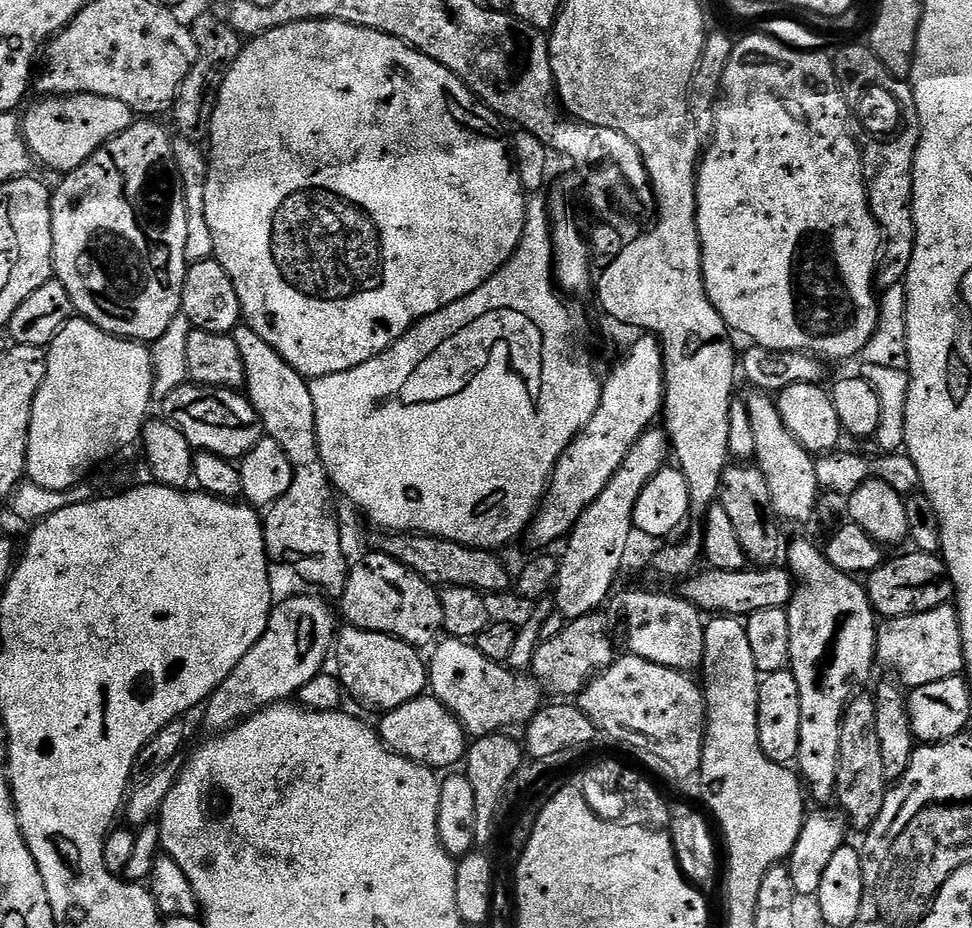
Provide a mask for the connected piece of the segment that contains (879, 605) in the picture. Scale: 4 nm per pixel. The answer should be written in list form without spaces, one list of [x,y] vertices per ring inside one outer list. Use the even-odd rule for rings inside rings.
[[[909,550],[905,556],[885,559],[884,563],[869,572],[866,577],[868,600],[872,604],[877,617],[913,616],[926,610],[934,610],[938,606],[949,603],[953,599],[952,579],[948,576],[948,568],[939,555],[932,555],[917,550]]]

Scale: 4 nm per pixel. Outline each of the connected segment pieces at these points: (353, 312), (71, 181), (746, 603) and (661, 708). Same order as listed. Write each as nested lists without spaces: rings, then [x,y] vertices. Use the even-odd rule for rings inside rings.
[[[307,20],[294,22],[290,26],[278,26],[261,36],[253,36],[241,47],[238,58],[226,74],[226,82],[222,82],[220,96],[216,99],[216,108],[212,112],[212,130],[210,145],[212,152],[208,156],[208,181],[206,182],[206,226],[210,226],[210,238],[214,238],[213,257],[230,274],[230,282],[234,282],[234,290],[238,290],[238,302],[242,320],[247,327],[253,328],[258,338],[266,338],[278,354],[294,370],[298,370],[305,378],[315,378],[326,374],[338,374],[342,370],[354,370],[354,366],[362,366],[362,362],[370,362],[378,354],[382,354],[400,336],[404,336],[417,320],[426,318],[430,314],[438,314],[446,306],[458,302],[458,298],[466,298],[466,294],[474,294],[482,282],[486,282],[495,272],[516,253],[518,242],[522,238],[524,229],[524,213],[526,211],[526,196],[520,187],[520,174],[516,171],[510,148],[500,141],[500,124],[496,113],[491,112],[481,100],[472,95],[472,91],[465,86],[456,75],[446,66],[434,62],[426,54],[416,48],[411,48],[406,42],[394,38],[390,34],[382,34],[378,30],[370,30],[362,26],[347,24],[341,20]]]
[[[140,118],[130,125],[122,134],[118,134],[110,142],[106,142],[82,166],[73,172],[67,173],[64,180],[52,192],[52,271],[55,279],[66,286],[70,293],[70,302],[73,309],[83,319],[91,324],[97,324],[104,332],[112,336],[123,336],[126,340],[137,342],[154,342],[166,334],[166,326],[174,322],[174,318],[181,315],[182,286],[188,273],[188,259],[186,258],[186,202],[184,201],[184,188],[180,184],[180,175],[176,172],[176,159],[174,158],[173,137],[162,125],[156,124],[155,119]]]
[[[752,566],[742,572],[708,568],[687,577],[682,587],[684,599],[701,613],[715,614],[720,618],[747,618],[758,610],[787,609],[794,591],[794,577],[784,566]]]
[[[631,654],[613,659],[605,672],[584,685],[578,707],[601,733],[661,760],[680,780],[697,775],[704,749],[704,693],[687,672],[658,666]]]

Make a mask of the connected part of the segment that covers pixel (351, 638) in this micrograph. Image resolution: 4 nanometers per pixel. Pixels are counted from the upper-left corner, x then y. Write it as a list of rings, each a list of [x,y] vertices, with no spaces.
[[[346,624],[343,625],[339,632],[337,633],[337,638],[334,642],[334,664],[336,660],[336,664],[338,666],[338,670],[336,669],[337,677],[341,683],[341,687],[347,692],[347,695],[361,704],[367,711],[372,712],[372,710],[376,710],[378,714],[383,714],[389,712],[392,709],[397,709],[398,706],[405,705],[406,702],[412,701],[413,698],[423,695],[428,688],[428,667],[427,661],[422,660],[421,656],[418,654],[419,649],[415,645],[411,645],[408,643],[402,642],[400,639],[394,639],[393,636],[382,634],[378,631],[366,631],[361,628],[354,627],[352,625]]]

